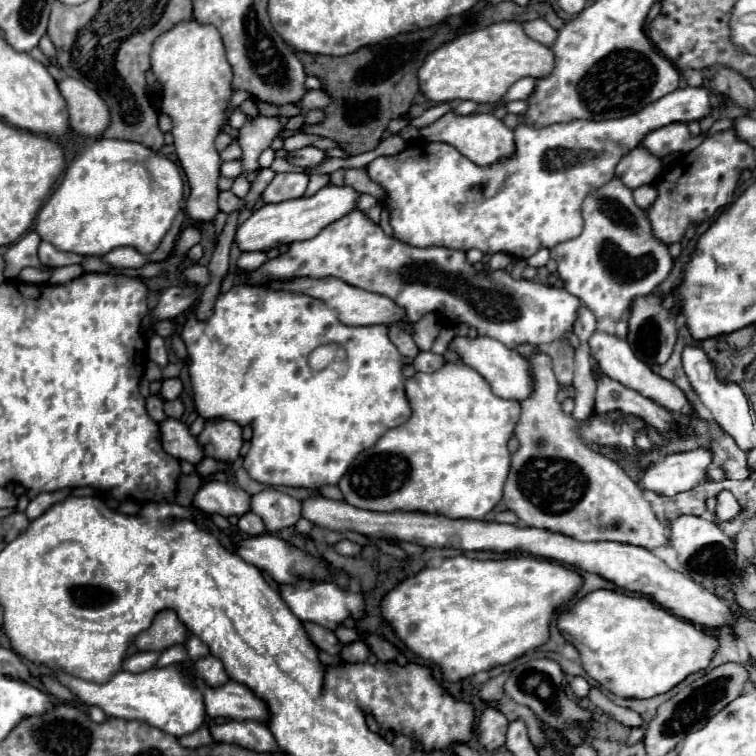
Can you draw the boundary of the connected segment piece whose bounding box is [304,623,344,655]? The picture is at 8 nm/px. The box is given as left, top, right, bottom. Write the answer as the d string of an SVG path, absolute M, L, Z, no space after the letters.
M304 623L304 627L306 627L310 639L314 641L314 645L318 649L322 649L322 651L326 651L330 655L340 655L344 645L338 641L334 631L330 631L330 629L326 629L326 627L318 625L318 623Z

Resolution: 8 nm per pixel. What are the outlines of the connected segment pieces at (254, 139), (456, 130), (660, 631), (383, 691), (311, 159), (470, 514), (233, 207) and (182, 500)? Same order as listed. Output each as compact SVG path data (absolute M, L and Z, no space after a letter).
M246 117L246 123L240 127L238 143L242 147L242 163L244 173L248 169L258 169L260 153L270 147L272 139L282 129L276 117Z
M454 111L440 117L436 123L422 127L420 137L424 141L440 141L456 147L464 157L468 157L472 163L480 167L494 165L506 157L514 157L516 143L514 143L514 131L508 129L500 119L486 113L474 113L474 115L456 115Z
M598 589L576 603L572 603L566 611L558 613L558 631L562 637L572 643L580 653L580 663L584 671L596 679L602 687L620 697L630 699L648 699L660 693L670 691L674 685L684 681L690 673L706 669L714 651L718 649L716 637L708 635L704 629L678 619L666 609L658 607L646 597L632 597L626 592Z
M354 663L340 667L326 667L324 693L340 695L340 699L356 699L356 705L372 713L382 729L410 735L422 741L424 749L446 749L452 753L452 743L468 741L472 737L474 707L462 701L454 701L430 675L428 667L406 665L404 669L388 663Z
M304 147L304 149L298 149L288 155L288 161L298 167L318 167L320 163L324 163L328 159L330 159L328 153L318 147Z
M446 363L436 373L416 373L406 379L406 397L412 415L406 423L388 429L376 445L360 453L348 473L338 481L344 501L370 511L426 511L452 519L484 519L502 499L502 487L510 469L508 439L520 417L520 403L492 393L488 381L468 365Z
M222 191L220 199L218 199L218 205L220 205L220 211L224 211L224 213L246 211L246 201L236 197L232 191Z
M184 475L180 479L180 485L178 485L178 493L176 493L176 501L178 505L192 505L192 497L196 495L196 491L200 489L200 477L188 477Z

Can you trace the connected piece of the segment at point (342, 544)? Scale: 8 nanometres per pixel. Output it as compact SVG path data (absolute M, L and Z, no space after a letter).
M342 539L342 541L338 541L334 545L334 551L340 553L340 555L356 555L360 551L360 545L356 545L356 543L348 541L348 539Z

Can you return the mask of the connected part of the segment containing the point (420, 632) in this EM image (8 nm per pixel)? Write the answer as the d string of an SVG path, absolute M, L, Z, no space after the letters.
M458 555L398 583L382 597L380 611L408 651L436 665L444 681L456 683L496 665L506 665L528 649L546 643L554 611L580 585L578 573L552 561L534 557L480 561Z

